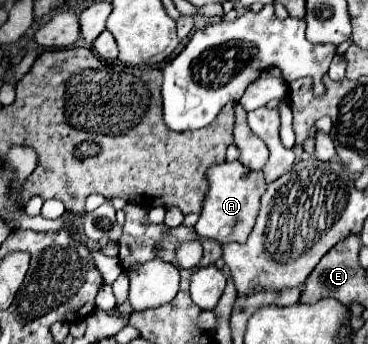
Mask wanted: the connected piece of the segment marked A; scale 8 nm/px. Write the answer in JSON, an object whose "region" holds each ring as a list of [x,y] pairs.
{"region":[[[225,161],[221,165],[211,165],[205,173],[207,177],[207,195],[203,201],[203,209],[199,215],[199,221],[195,223],[195,231],[199,237],[209,237],[219,243],[243,243],[247,241],[255,217],[259,213],[259,199],[261,199],[267,183],[263,179],[262,171],[253,171],[243,167],[239,161]]]}

